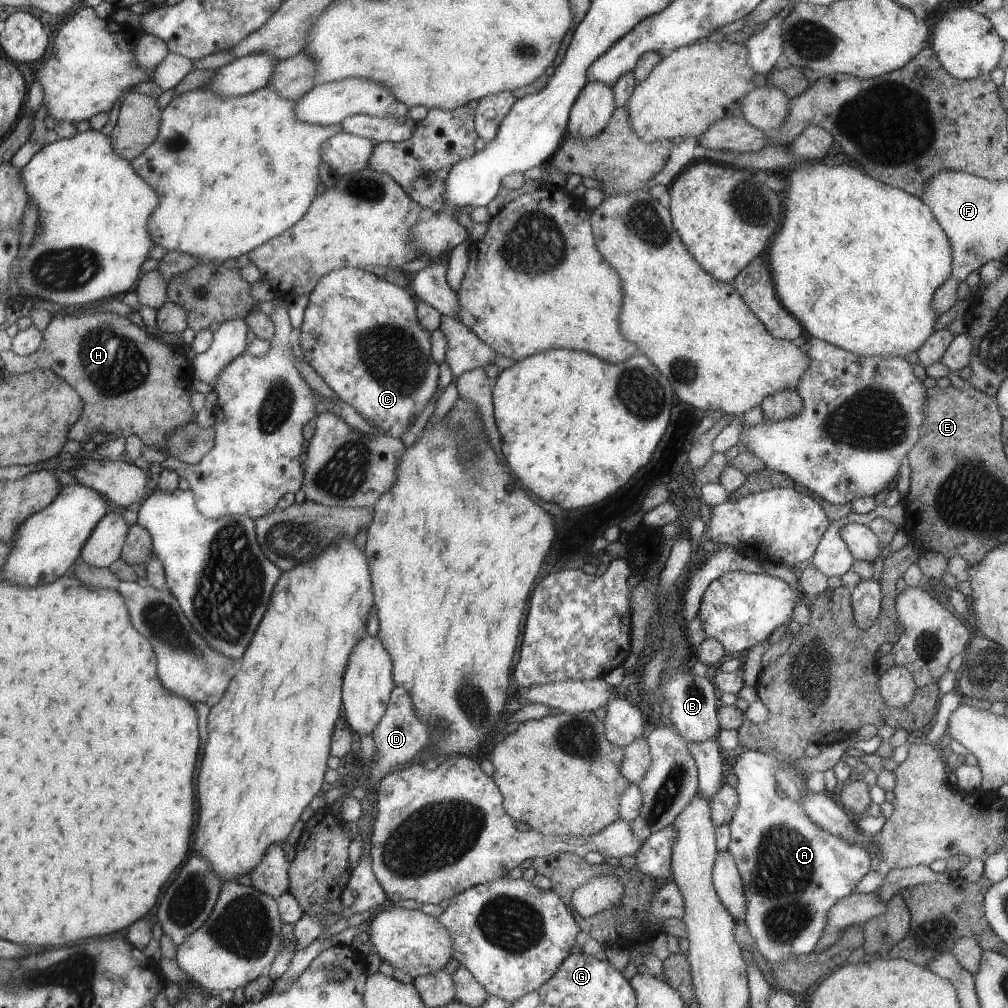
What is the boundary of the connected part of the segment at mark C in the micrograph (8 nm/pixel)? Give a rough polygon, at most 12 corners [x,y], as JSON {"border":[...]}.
{"border":[[326,275],[299,330],[328,388],[390,437],[436,392],[416,300]]}

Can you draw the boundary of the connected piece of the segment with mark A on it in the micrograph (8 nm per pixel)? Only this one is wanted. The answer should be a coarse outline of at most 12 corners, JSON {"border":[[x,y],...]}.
{"border":[[744,749],[727,849],[774,966],[813,952],[870,852],[779,796]]}

